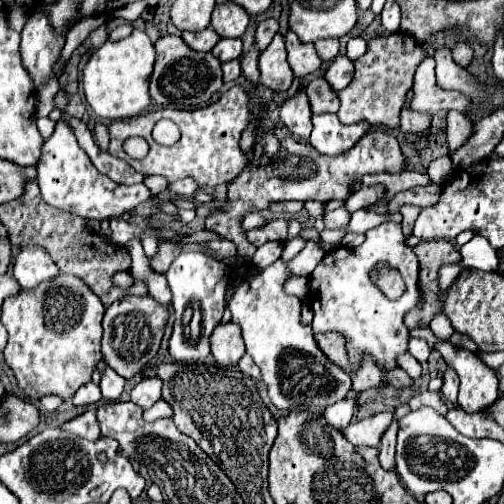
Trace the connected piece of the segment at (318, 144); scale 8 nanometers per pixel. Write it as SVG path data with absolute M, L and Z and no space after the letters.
M335 113L313 115L313 133L309 141L321 155L337 157L353 147L369 129L371 125L365 121L343 125Z

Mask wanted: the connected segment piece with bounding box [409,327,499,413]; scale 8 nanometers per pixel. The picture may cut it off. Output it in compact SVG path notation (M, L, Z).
M429 327L410 329L409 334L411 338L417 337L425 339L431 349L435 349L441 353L441 357L447 361L447 365L455 369L455 373L457 373L459 379L461 379L457 403L459 403L459 407L461 407L463 411L467 411L467 413L479 413L479 411L487 409L489 405L493 405L493 403L499 399L497 373L495 373L491 367L487 367L475 353L471 353L471 351L467 351L467 349L457 349L457 347L449 341L439 341Z

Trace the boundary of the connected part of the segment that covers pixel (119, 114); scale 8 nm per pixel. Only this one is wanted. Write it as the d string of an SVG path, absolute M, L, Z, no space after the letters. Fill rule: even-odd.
M135 29L121 41L107 41L97 49L83 69L83 89L91 109L103 119L125 119L135 117L137 111L145 111L151 103L149 77L155 65L155 47L147 33Z

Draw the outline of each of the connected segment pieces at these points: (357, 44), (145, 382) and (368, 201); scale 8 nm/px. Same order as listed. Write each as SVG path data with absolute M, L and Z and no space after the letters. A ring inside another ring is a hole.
M355 37L355 39L349 39L347 43L347 57L349 59L359 59L361 55L365 55L365 49L367 49L367 41L363 37Z
M157 375L143 377L131 391L131 401L143 409L149 409L161 397L161 379Z
M361 187L359 191L355 191L347 201L345 201L345 209L349 213L357 211L357 209L365 209L373 203L377 203L383 195L383 189L381 187Z

